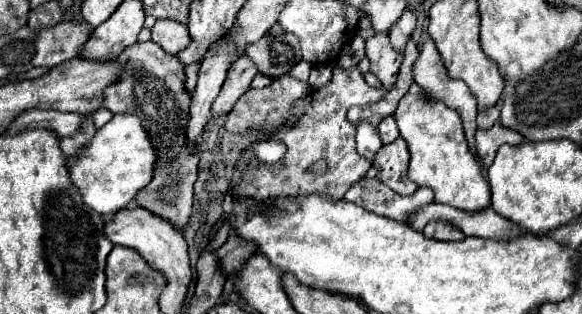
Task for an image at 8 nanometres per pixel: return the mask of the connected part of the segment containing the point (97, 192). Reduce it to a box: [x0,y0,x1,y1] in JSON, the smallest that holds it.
[69,115,157,215]

